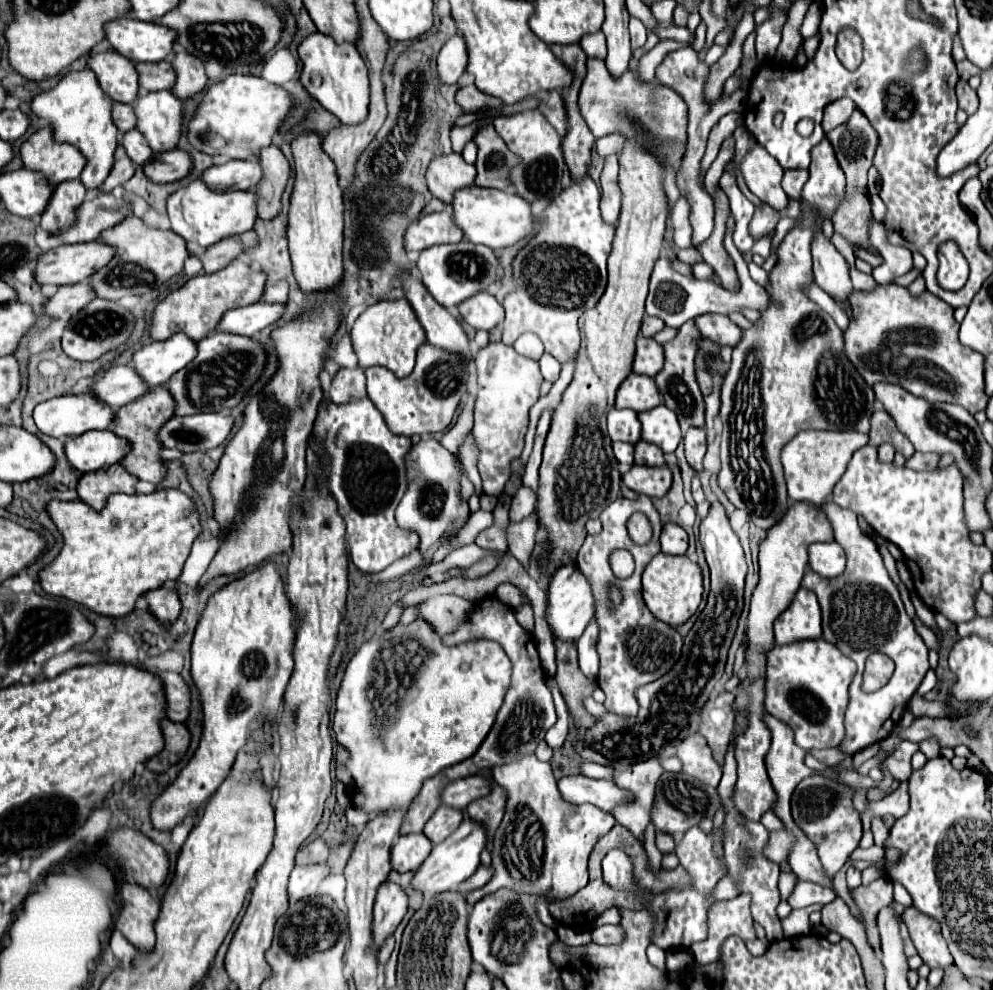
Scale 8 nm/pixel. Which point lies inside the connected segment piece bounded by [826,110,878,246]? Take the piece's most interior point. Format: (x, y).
(855, 142)

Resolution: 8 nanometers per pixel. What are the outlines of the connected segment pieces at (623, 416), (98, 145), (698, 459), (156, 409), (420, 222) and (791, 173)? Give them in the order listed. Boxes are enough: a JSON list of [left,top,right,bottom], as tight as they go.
[[608,410,640,444],[32,70,118,194],[684,428,706,472],[112,386,174,484],[404,198,462,250],[782,170,808,200]]

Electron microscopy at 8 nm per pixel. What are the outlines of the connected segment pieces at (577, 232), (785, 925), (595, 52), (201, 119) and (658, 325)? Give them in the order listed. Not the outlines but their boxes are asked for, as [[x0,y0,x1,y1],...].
[[502,176,614,364],[781,904,822,938],[580,30,606,60],[188,74,292,160],[642,316,664,338]]

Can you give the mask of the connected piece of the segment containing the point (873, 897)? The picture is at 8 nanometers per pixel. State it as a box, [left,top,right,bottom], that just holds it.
[849,880,893,952]

